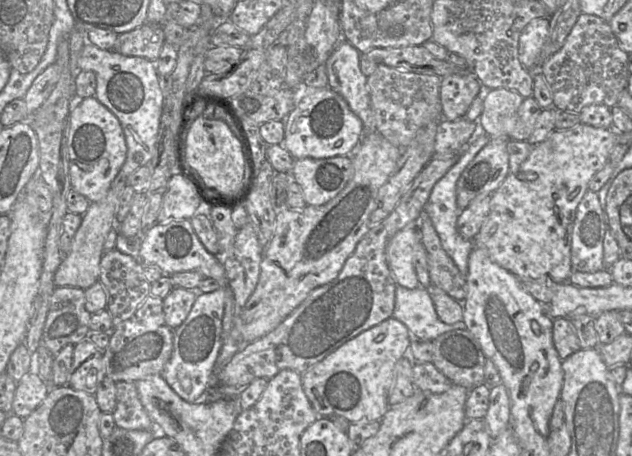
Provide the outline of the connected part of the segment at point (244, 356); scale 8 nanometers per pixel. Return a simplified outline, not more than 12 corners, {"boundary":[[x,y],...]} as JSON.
{"boundary":[[435,153],[338,276],[217,372],[243,389],[303,374],[392,317],[386,245],[460,155]]}

